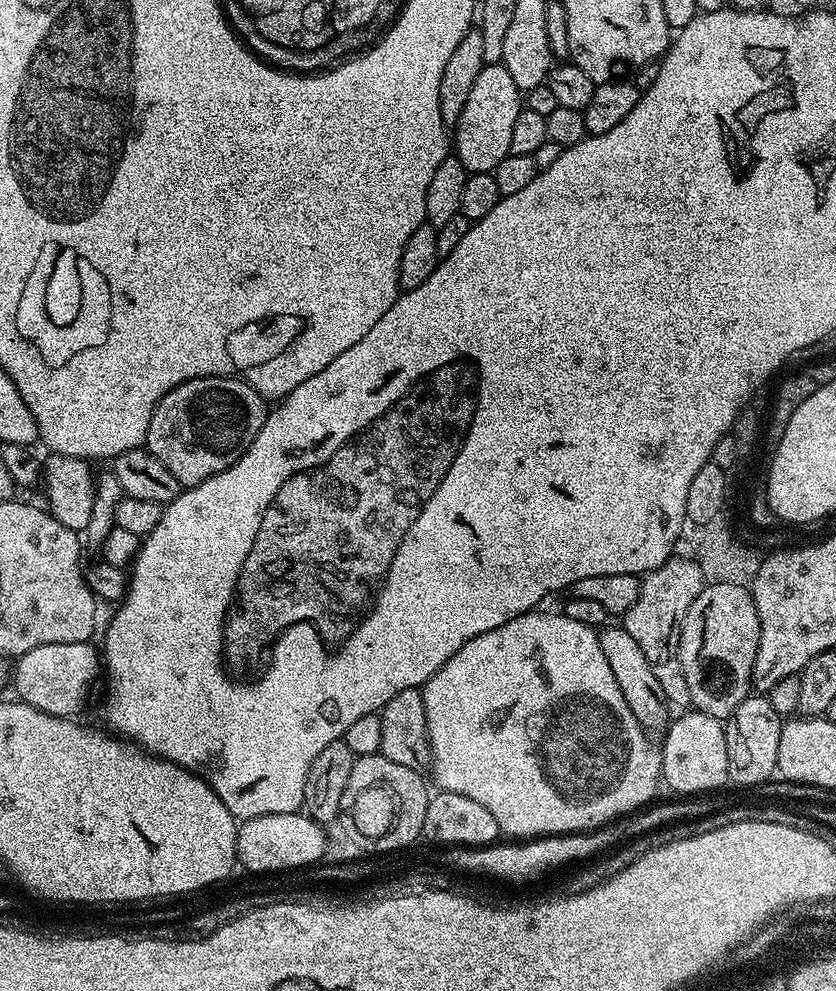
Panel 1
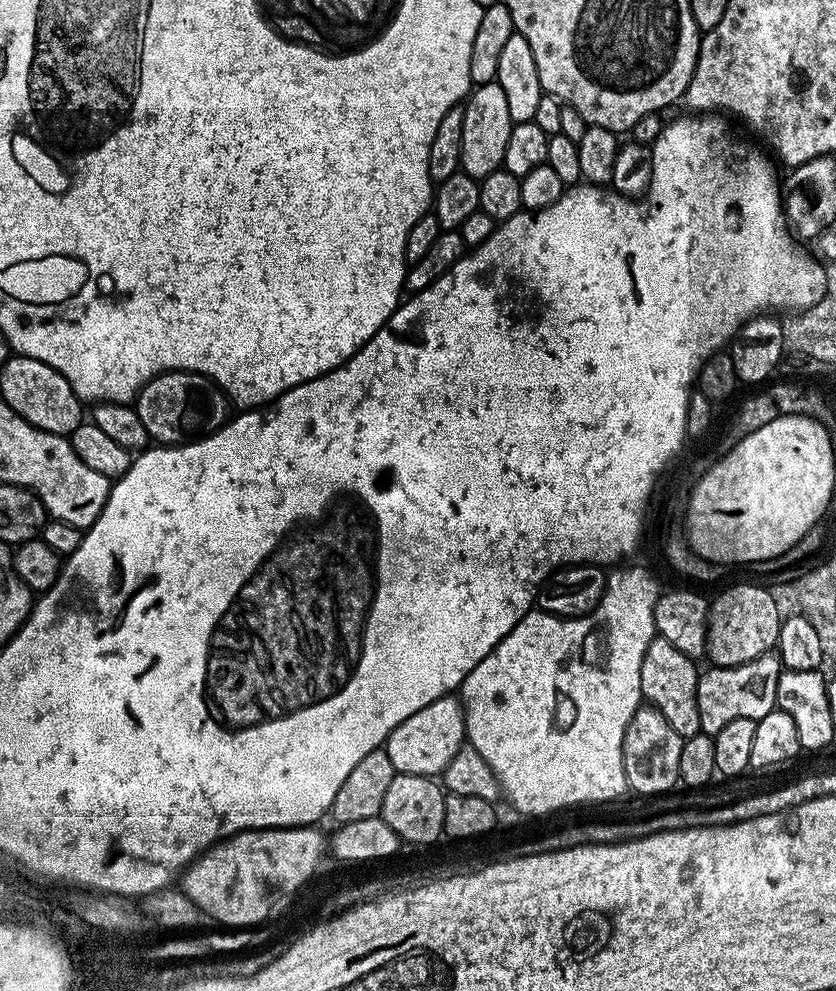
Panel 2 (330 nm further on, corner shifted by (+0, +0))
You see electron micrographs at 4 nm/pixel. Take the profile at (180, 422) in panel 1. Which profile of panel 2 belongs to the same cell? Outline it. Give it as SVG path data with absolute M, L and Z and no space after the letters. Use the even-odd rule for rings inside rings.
M198 371L163 372L141 390L134 401L138 418L146 426L149 437L157 445L186 444L217 432L230 419L230 401L215 380L209 380Z

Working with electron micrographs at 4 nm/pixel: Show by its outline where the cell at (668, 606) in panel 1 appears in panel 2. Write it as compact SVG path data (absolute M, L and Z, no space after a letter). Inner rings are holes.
M657 635L656 639L650 642L650 646L646 646L646 654L642 658L641 697L651 707L659 710L662 718L666 718L666 722L670 722L670 730L685 738L701 735L698 722L699 681L697 661L682 654L682 650L674 650L674 646L666 642L666 638Z

